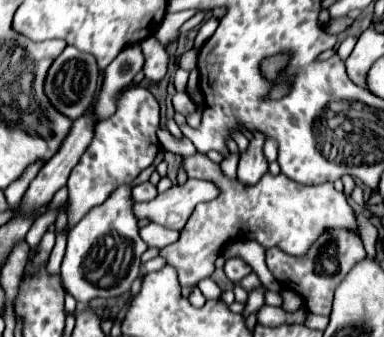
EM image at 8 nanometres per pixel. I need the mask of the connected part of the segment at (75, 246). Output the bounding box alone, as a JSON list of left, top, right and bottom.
[61,186,147,304]

